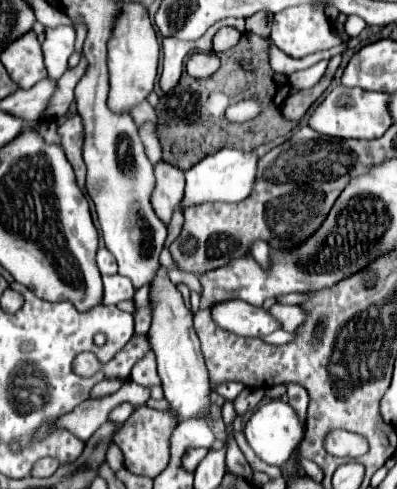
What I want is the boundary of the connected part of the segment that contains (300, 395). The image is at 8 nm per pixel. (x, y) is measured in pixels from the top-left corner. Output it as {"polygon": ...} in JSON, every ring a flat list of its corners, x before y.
{"polygon":[[287,384,287,398,289,398,289,404,297,410,297,414,299,414,303,424,303,430,305,431,307,402,309,402,307,390,303,386,299,386,299,384]]}

